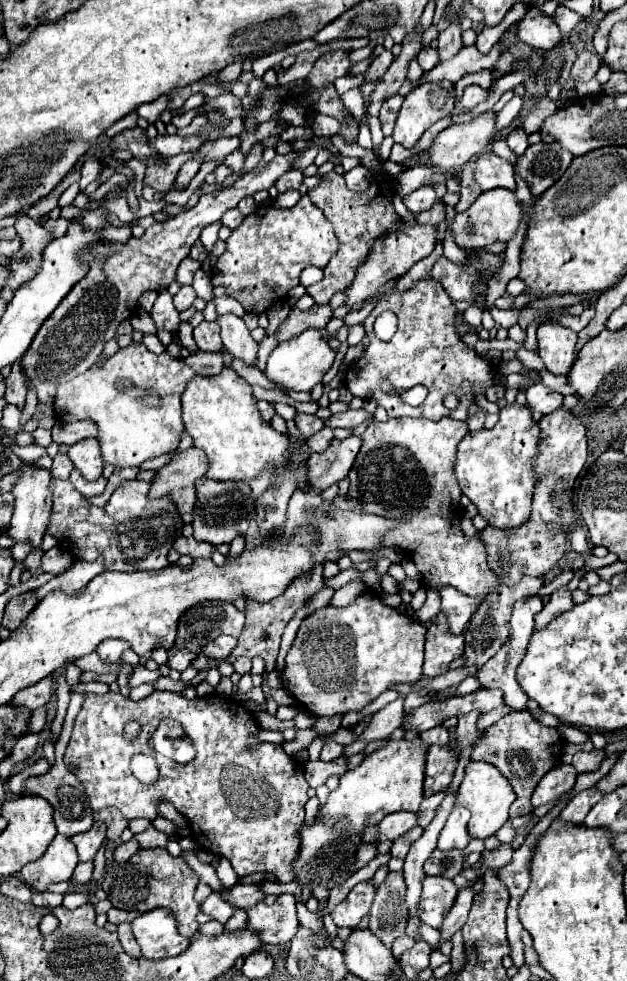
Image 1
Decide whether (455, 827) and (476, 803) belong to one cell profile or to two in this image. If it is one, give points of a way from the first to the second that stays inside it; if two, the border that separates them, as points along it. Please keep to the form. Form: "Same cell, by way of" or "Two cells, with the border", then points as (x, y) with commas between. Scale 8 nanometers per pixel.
Two cells, with the border (457, 805), (459, 805), (459, 807), (466, 807), (471, 812), (471, 818), (467, 825), (467, 829), (470, 833), (471, 838)

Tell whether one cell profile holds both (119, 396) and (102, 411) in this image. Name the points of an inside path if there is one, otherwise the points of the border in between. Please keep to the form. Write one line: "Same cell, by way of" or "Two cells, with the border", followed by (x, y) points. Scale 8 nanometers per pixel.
Same cell, by way of (113, 409)

